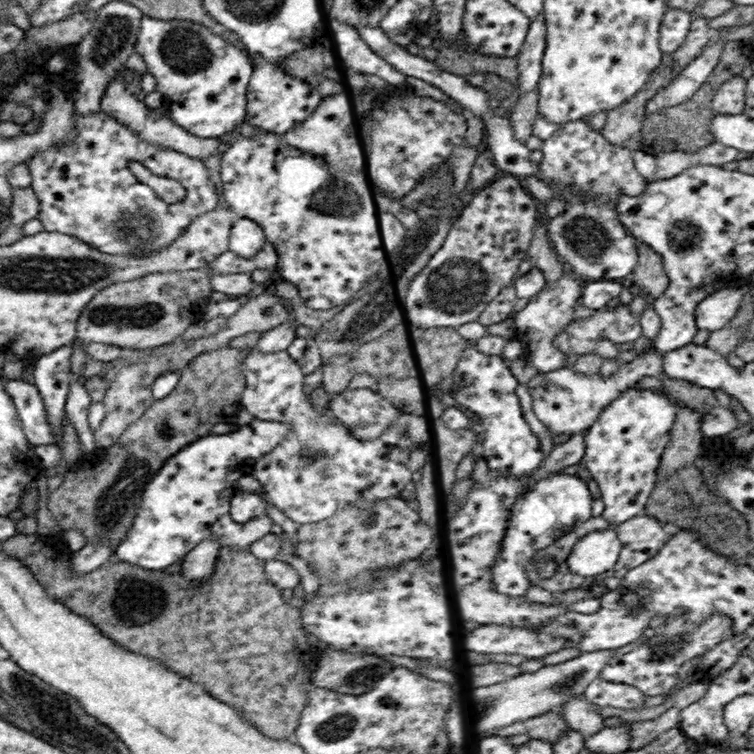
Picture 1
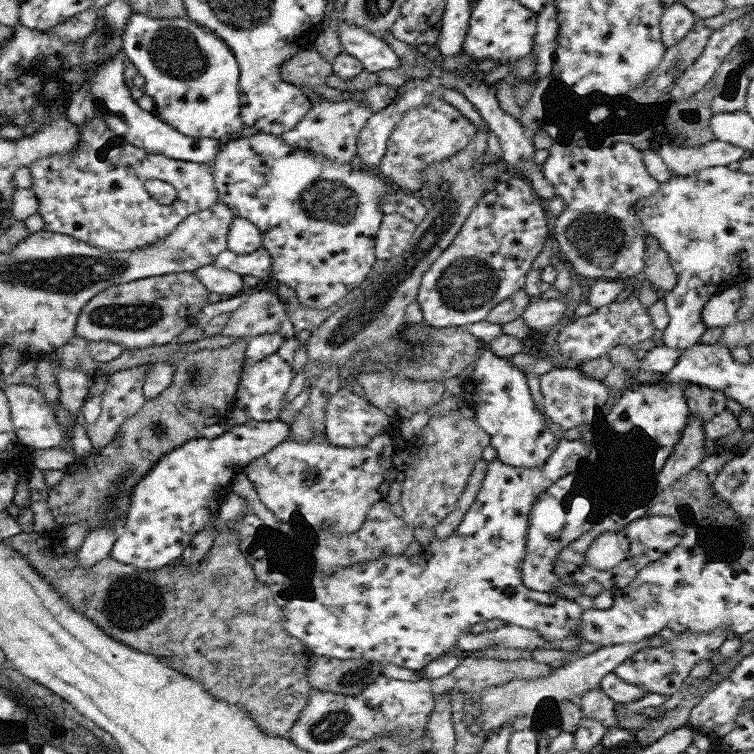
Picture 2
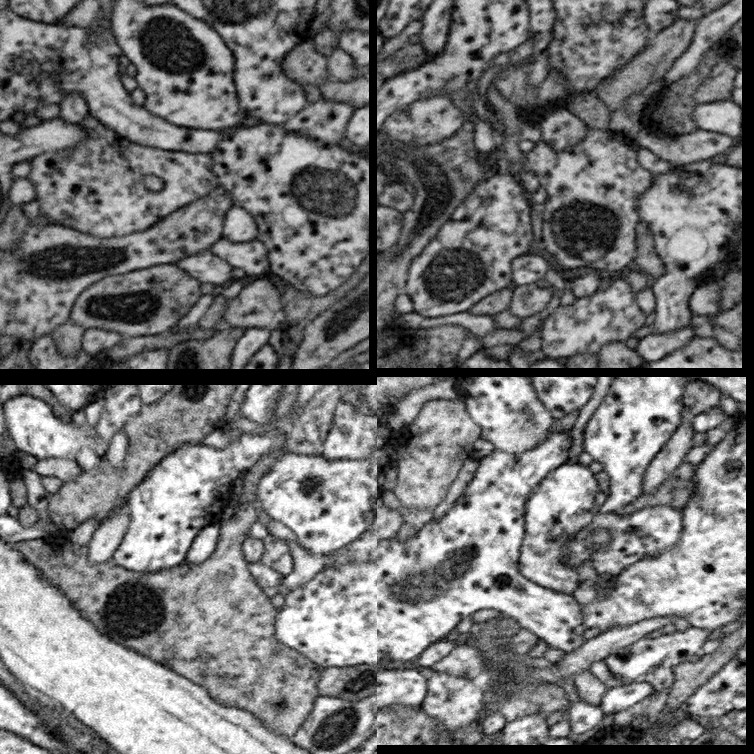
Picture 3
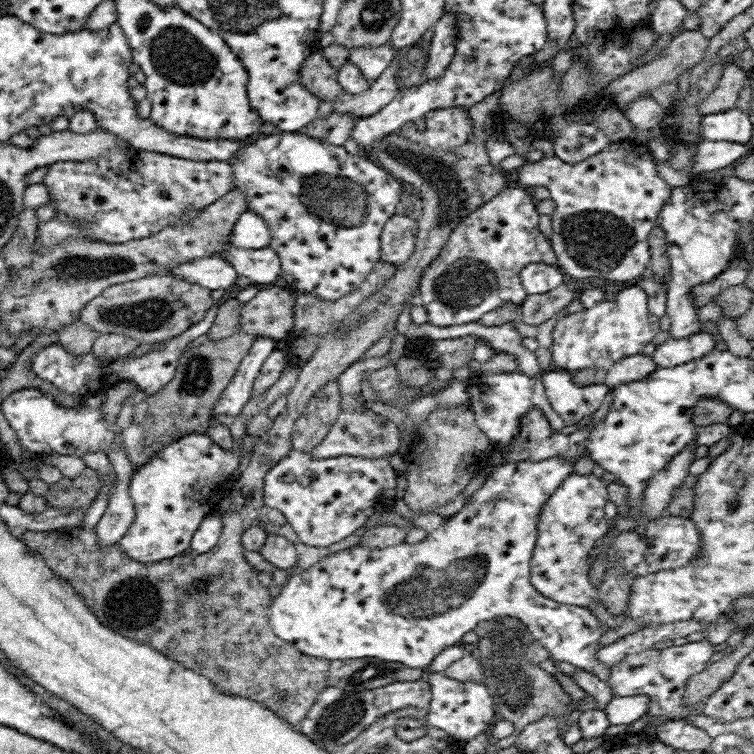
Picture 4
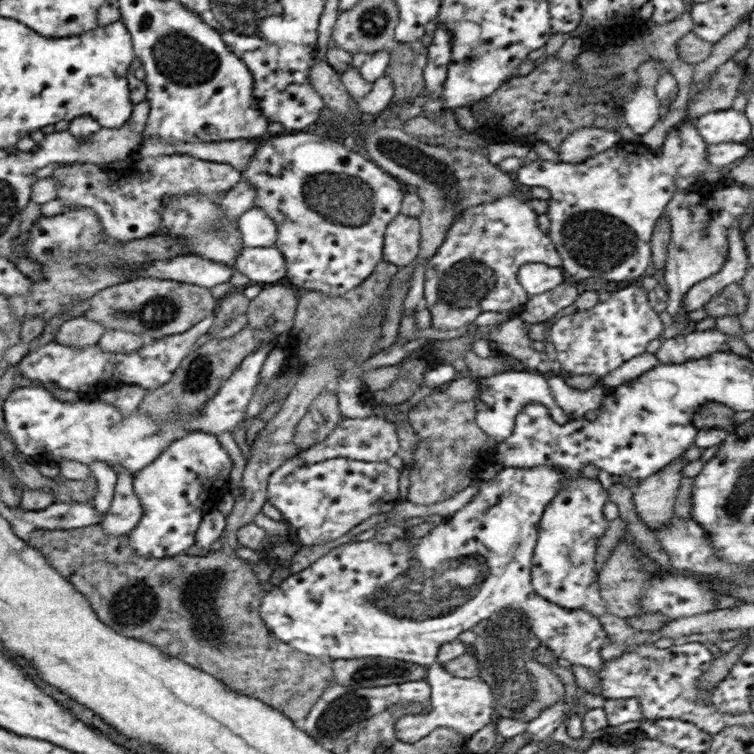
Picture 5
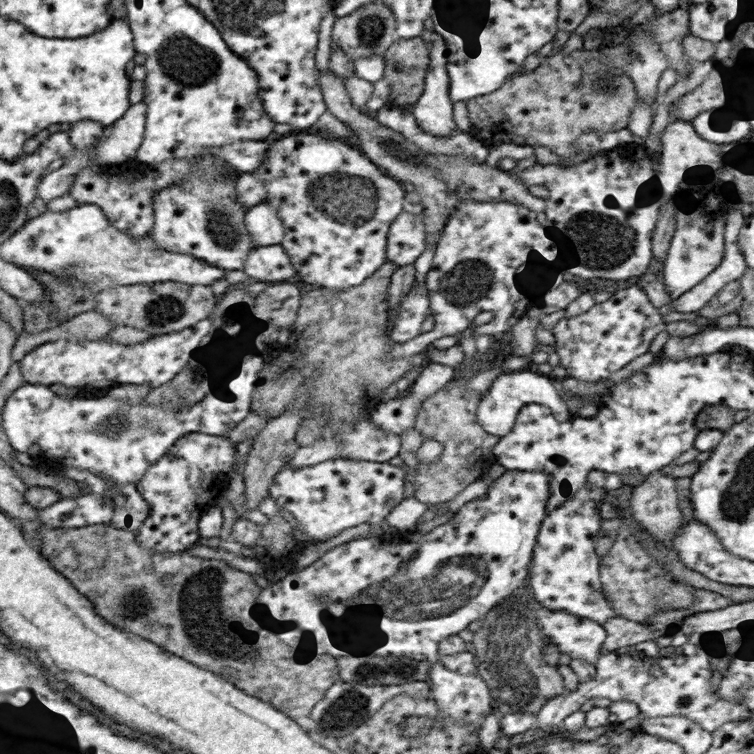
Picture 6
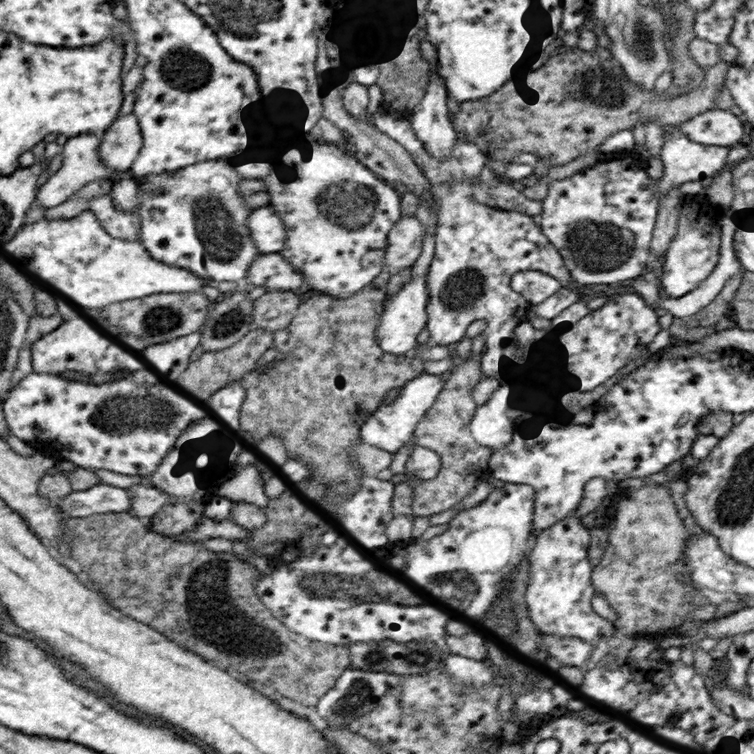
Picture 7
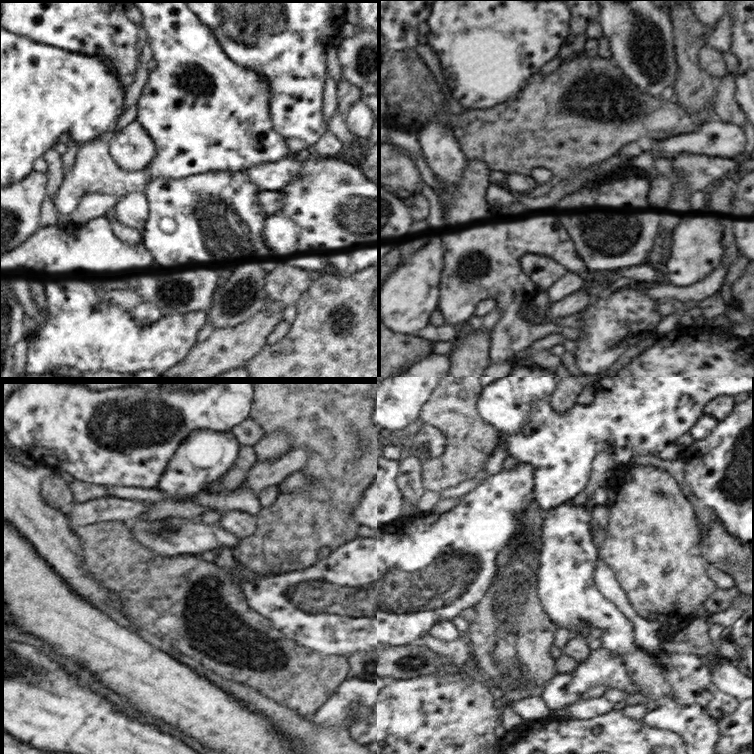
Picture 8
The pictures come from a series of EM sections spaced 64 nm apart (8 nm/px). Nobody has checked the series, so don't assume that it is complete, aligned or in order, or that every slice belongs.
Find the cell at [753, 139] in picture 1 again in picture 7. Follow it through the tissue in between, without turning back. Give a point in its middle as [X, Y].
[716, 128]

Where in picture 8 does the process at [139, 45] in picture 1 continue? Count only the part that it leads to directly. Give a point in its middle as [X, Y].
[203, 113]

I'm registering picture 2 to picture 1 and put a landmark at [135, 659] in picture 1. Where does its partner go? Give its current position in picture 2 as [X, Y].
[130, 660]

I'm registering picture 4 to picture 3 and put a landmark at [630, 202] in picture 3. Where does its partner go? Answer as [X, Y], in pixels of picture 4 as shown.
[642, 211]

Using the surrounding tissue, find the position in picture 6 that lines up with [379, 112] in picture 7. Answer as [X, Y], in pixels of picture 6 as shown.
[382, 107]

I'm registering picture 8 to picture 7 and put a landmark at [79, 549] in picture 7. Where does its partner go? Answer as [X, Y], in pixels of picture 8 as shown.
[76, 559]

